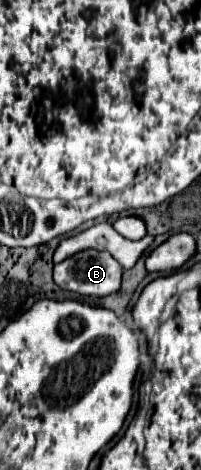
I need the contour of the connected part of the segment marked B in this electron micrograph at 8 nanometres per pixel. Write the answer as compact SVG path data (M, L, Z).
M98 250L78 252L54 266L54 282L82 296L108 296L118 292L122 266L108 254Z

